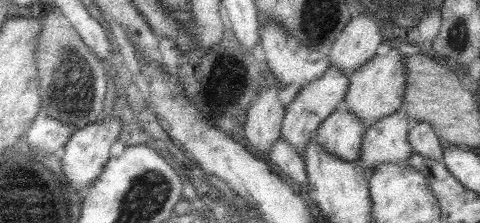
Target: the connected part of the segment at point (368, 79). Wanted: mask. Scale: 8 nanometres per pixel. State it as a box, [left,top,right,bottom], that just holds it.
[343,44,405,128]

